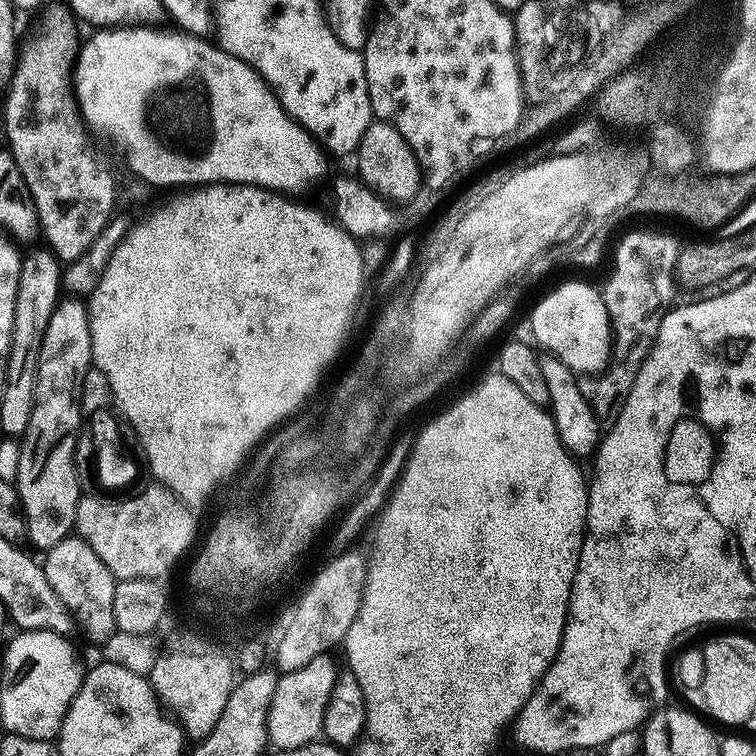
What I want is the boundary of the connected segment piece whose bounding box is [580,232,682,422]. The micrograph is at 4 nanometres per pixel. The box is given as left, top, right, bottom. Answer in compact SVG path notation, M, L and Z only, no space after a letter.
M628 232L616 248L612 273L602 284L604 305L612 327L612 354L603 372L580 380L582 394L601 422L619 418L622 406L636 384L638 370L642 370L642 362L646 362L656 335L660 333L662 318L677 303L676 263L681 251L679 238L668 232Z

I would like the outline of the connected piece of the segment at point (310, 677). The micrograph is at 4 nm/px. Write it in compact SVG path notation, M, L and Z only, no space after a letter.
M323 654L310 658L310 662L298 670L283 673L277 679L274 698L268 711L268 738L273 749L301 748L321 739L326 706L338 677L338 667L330 657L331 655Z

